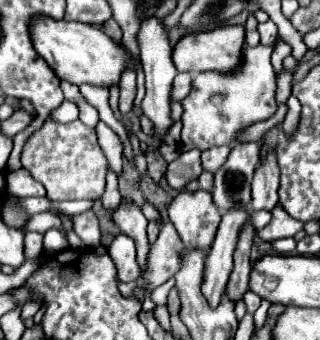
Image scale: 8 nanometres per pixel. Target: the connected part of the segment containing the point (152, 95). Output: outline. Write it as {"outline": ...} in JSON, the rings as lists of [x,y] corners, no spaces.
{"outline":[[[146,18],[136,34],[138,46],[140,46],[140,60],[142,60],[142,68],[146,74],[146,96],[142,100],[142,112],[144,116],[152,122],[152,130],[154,130],[154,140],[156,144],[162,144],[166,138],[168,128],[172,126],[172,118],[170,118],[170,106],[172,106],[172,82],[178,76],[176,66],[172,64],[172,46],[168,40],[168,28],[164,26],[162,18]]]}

